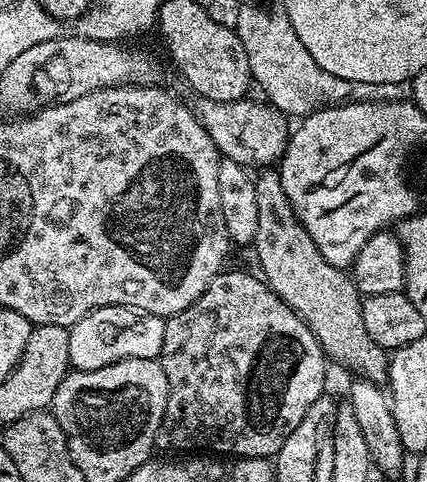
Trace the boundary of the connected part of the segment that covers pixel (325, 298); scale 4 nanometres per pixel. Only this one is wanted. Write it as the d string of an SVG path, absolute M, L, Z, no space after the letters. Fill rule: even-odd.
M265 169L255 178L255 197L259 208L259 222L255 229L252 250L257 250L257 263L261 266L260 274L263 276L269 288L280 299L296 311L297 316L306 323L315 333L319 345L324 349L326 356L337 363L342 363L349 371L354 371L354 376L370 379L375 384L386 382L389 374L389 355L382 347L371 341L366 326L363 325L363 309L361 301L363 296L357 292L357 286L352 278L342 268L331 265L319 253L315 241L311 241L311 233L303 229L299 217L294 213L291 201L281 184L281 172L277 169Z

